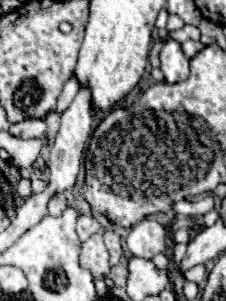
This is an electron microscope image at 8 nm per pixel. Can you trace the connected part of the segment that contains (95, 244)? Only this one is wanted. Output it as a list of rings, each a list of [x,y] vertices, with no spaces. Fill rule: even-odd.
[[[96,234],[92,238],[88,238],[82,244],[82,254],[80,254],[80,266],[90,270],[94,280],[104,280],[110,274],[110,262],[108,262],[108,254],[102,242],[102,236]]]

